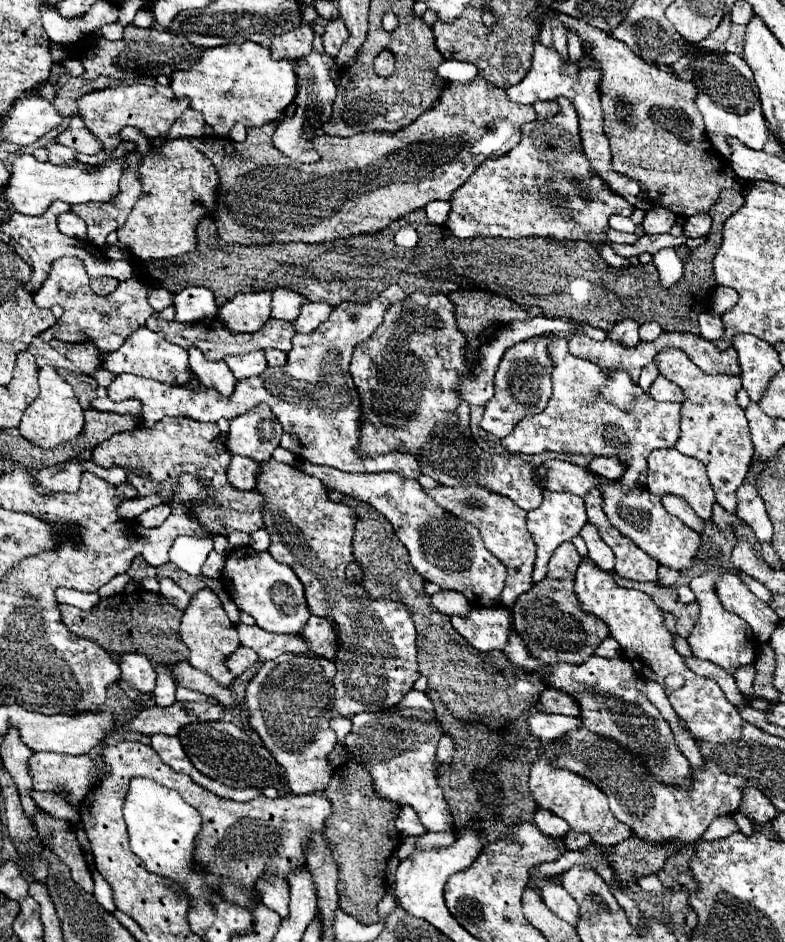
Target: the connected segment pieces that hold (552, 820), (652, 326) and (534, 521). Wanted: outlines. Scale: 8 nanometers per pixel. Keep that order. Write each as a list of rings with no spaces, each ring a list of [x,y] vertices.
[[[536,816],[536,826],[546,834],[546,836],[552,836],[552,838],[564,838],[564,832],[568,832],[568,824],[558,818],[558,816]]]
[[[646,322],[646,324],[640,326],[640,338],[642,338],[644,342],[656,340],[660,334],[664,334],[664,330],[662,330],[656,322]]]
[[[544,492],[544,502],[540,504],[540,508],[528,512],[528,530],[534,538],[534,544],[538,548],[536,552],[536,564],[534,564],[534,582],[540,582],[546,574],[546,564],[552,556],[552,552],[566,540],[572,540],[580,528],[586,522],[586,508],[584,508],[584,500],[580,496],[568,494],[568,492]]]

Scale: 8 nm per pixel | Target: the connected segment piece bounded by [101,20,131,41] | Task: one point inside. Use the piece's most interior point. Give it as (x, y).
(114, 31)

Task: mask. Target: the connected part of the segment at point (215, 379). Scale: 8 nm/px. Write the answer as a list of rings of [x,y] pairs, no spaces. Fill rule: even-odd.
[[[194,346],[188,350],[188,354],[190,354],[190,368],[198,376],[198,380],[202,382],[204,388],[218,390],[222,396],[232,396],[234,386],[236,386],[236,378],[232,376],[230,368],[224,362],[204,360],[202,352]]]

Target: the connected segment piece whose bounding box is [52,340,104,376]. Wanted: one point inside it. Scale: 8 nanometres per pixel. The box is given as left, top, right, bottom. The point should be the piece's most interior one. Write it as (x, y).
(86, 357)

